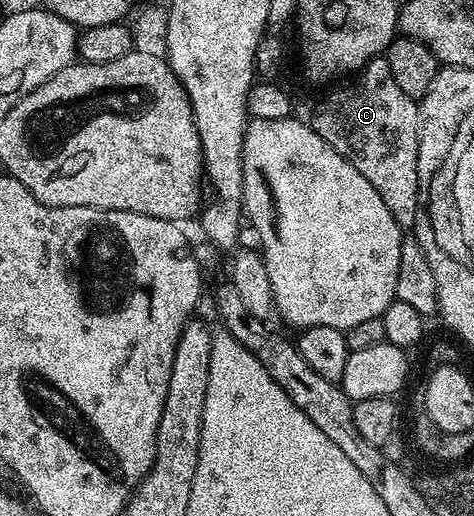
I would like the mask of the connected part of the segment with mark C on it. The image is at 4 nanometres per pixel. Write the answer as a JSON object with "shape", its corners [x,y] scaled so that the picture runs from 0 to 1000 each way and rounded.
{"shape":[[[816,110],[783,112],[743,157],[751,155],[679,192],[667,223],[654,229],[654,242],[705,295],[738,310],[797,364],[846,448],[867,448],[890,399],[882,349],[886,207],[880,192],[857,186],[831,147],[823,147]]]}

